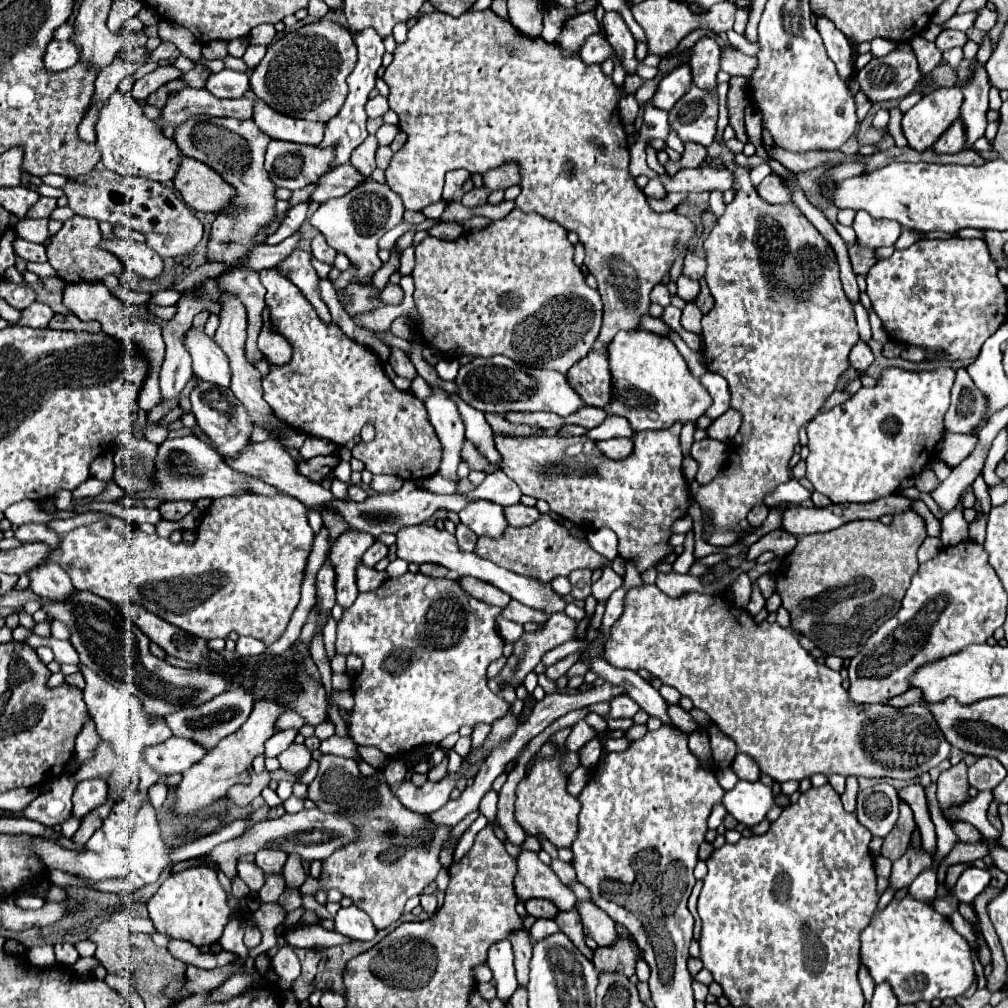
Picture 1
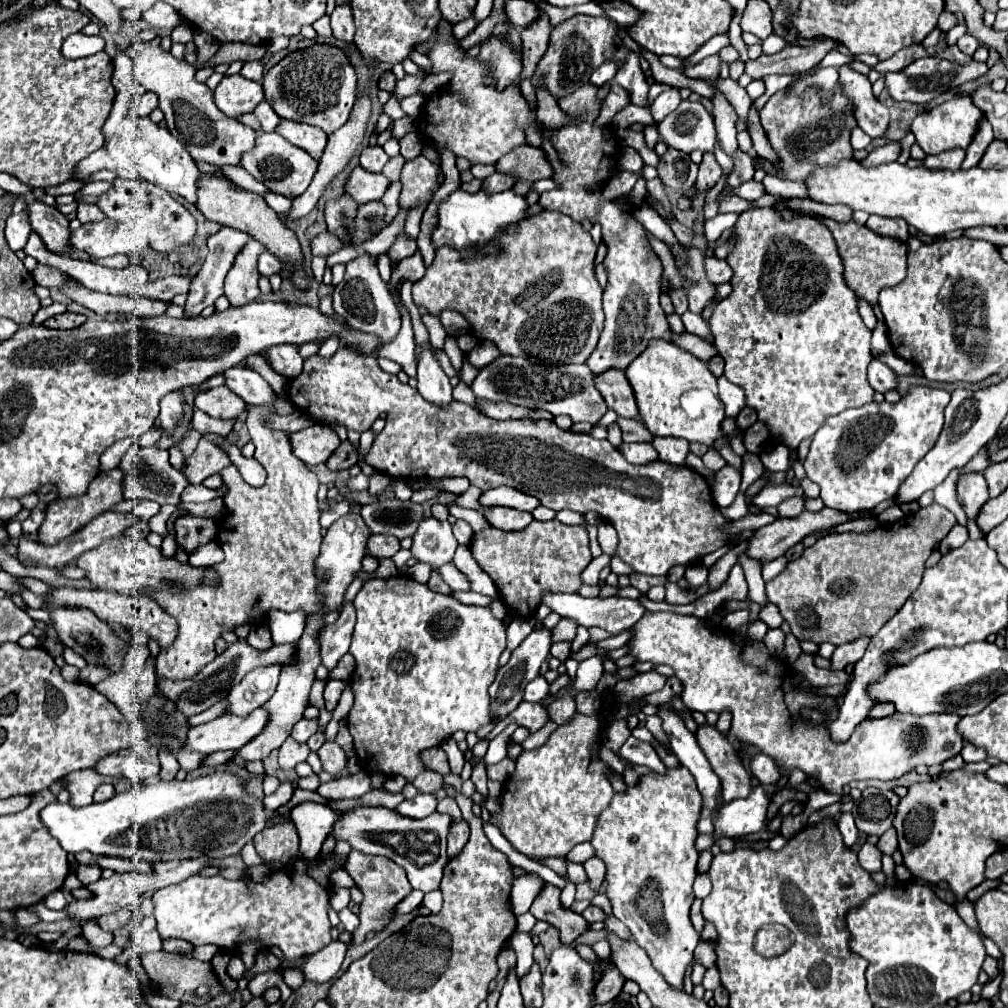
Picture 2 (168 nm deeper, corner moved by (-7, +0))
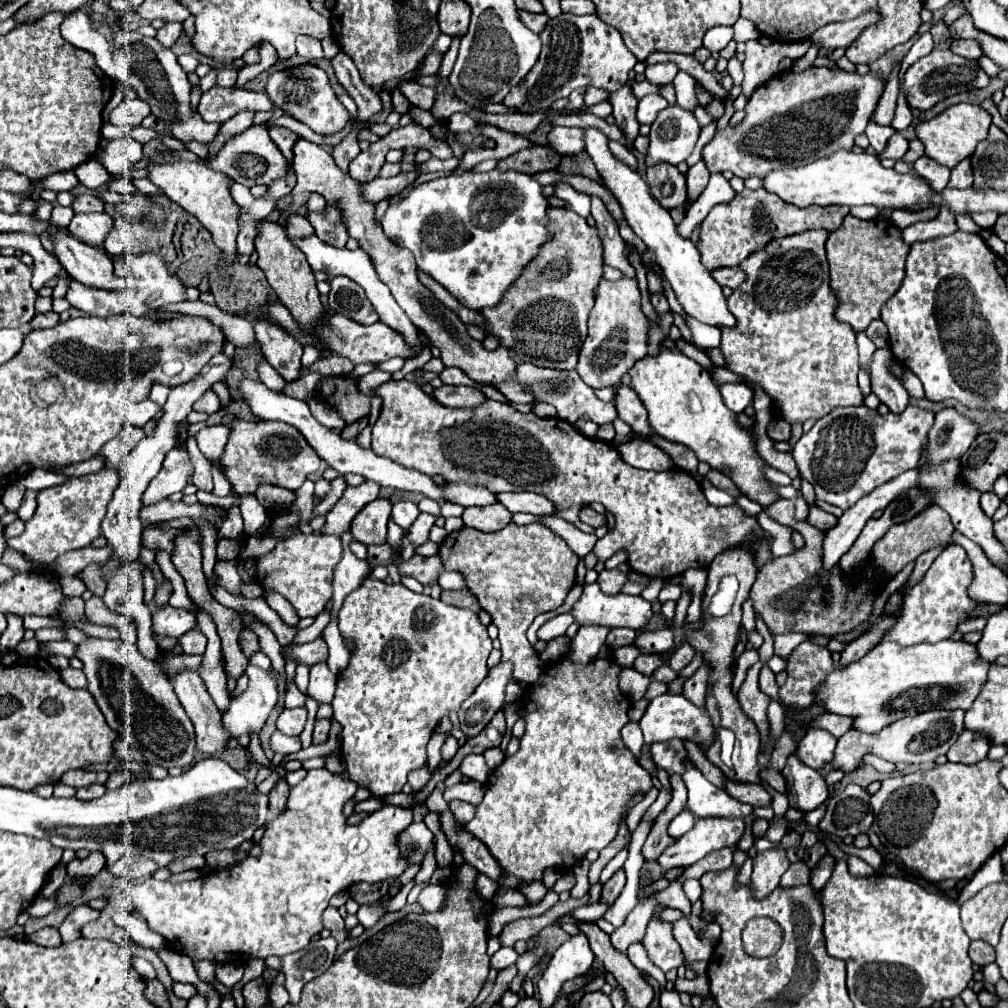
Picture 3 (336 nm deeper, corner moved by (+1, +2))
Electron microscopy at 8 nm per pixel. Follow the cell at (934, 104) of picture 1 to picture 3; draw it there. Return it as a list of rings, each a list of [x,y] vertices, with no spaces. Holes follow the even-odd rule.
[[[958,103],[958,105],[942,111],[940,115],[936,115],[930,121],[922,121],[916,127],[916,135],[924,143],[926,155],[930,159],[934,159],[936,163],[952,169],[962,159],[966,159],[974,153],[976,145],[982,139],[986,139],[990,125],[992,125],[992,115],[986,109],[982,109],[980,105],[972,105],[972,103]]]

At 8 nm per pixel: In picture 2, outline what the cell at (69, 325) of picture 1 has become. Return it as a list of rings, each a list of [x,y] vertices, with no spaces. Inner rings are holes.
[[[68,311],[44,321],[44,325],[50,327],[50,329],[76,329],[82,323],[86,323],[84,315],[76,315],[76,313],[68,313]]]

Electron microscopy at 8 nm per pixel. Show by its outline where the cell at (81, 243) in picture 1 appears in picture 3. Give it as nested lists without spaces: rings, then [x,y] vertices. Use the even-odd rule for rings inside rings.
[[[78,195],[72,203],[74,213],[92,213],[92,211],[104,211],[104,203],[102,199],[94,197],[94,195]]]

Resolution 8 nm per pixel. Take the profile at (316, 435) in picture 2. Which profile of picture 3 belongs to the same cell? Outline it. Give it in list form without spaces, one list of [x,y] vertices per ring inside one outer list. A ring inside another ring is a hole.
[[[234,421],[228,443],[218,463],[224,467],[224,475],[232,485],[232,491],[242,497],[256,495],[256,489],[262,483],[296,491],[306,481],[306,477],[320,467],[320,457],[314,453],[314,449],[310,449],[310,445],[306,445],[306,441],[302,441],[302,435],[292,425],[286,425],[282,421]]]

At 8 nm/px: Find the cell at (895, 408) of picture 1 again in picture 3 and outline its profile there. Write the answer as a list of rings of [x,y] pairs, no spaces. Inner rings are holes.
[[[866,405],[838,407],[838,409],[832,409],[832,413],[828,413],[826,417],[818,419],[816,425],[800,437],[792,455],[794,455],[794,461],[798,465],[802,479],[814,485],[816,499],[822,499],[840,509],[848,509],[858,499],[862,499],[866,493],[892,481],[900,473],[916,467],[918,457],[922,453],[922,441],[926,441],[926,435],[930,431],[932,423],[934,423],[934,415],[930,411],[918,409],[914,405],[908,405],[904,409],[904,413],[900,413],[900,415],[894,415],[894,413],[880,415],[878,411],[868,409]]]

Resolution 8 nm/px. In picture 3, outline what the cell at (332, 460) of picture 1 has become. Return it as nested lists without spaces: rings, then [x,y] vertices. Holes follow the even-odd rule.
[[[362,417],[362,419],[346,425],[344,431],[342,431],[342,437],[346,437],[346,439],[356,439],[356,435],[358,435],[366,425],[368,425],[368,417]]]

